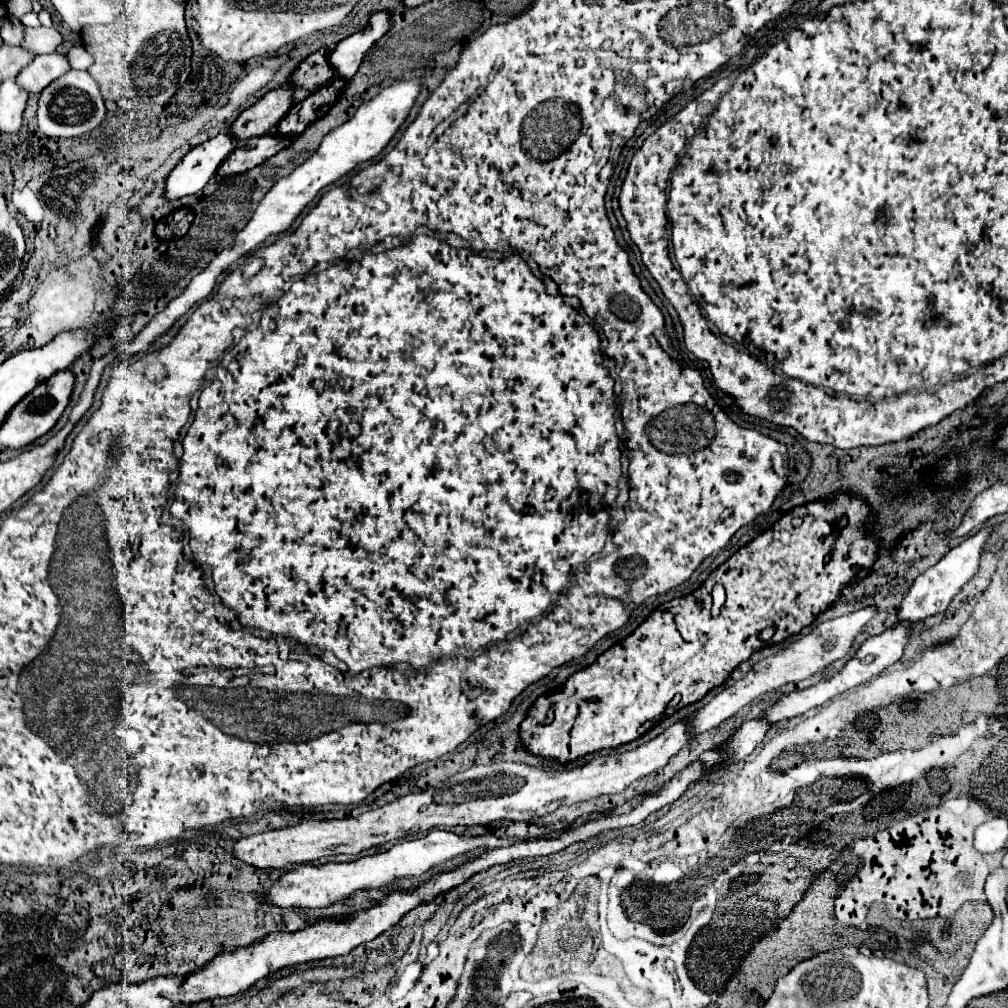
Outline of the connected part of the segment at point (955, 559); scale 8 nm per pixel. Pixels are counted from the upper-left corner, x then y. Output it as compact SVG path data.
M991 527L981 529L979 533L967 537L963 543L959 543L957 547L953 547L937 565L933 565L923 575L919 575L919 579L913 581L911 589L903 597L901 607L897 611L897 621L895 623L905 623L905 621L907 623L919 623L919 621L925 621L927 617L933 617L937 613L943 613L947 609L949 601L979 571L979 553L981 553L981 549L983 549L989 533L991 533Z

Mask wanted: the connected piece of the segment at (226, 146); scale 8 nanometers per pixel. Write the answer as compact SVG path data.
M221 133L213 139L197 145L195 149L191 149L183 157L183 167L177 165L171 171L171 175L167 177L165 197L169 201L175 201L179 197L201 191L209 183L209 179L215 175L217 167L237 147L239 147L239 139L235 139L231 133Z

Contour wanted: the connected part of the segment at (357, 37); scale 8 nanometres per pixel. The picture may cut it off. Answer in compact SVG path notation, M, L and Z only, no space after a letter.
M379 11L371 15L369 25L363 31L357 31L351 37L343 39L335 47L335 55L331 55L331 63L335 63L337 75L351 79L359 71L369 49L383 35L387 35L389 29L391 29L391 11Z

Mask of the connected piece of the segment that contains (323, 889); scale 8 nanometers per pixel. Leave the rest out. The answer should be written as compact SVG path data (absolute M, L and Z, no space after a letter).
M431 829L425 837L413 839L413 841L401 841L395 847L391 847L389 851L371 855L371 857L361 857L357 861L351 863L327 863L327 865L299 865L295 869L285 871L275 883L273 887L265 893L265 903L267 905L275 905L275 907L329 907L335 901L341 901L345 897L349 897L351 893L359 891L359 889L379 889L387 883L391 883L397 877L405 877L405 875L423 875L427 869L431 869L433 865L445 863L457 855L469 853L469 851L487 851L487 849L495 849L495 847L507 847L515 841L521 841L517 837L511 839L497 839L497 837L461 837L449 831L439 831L439 829Z

